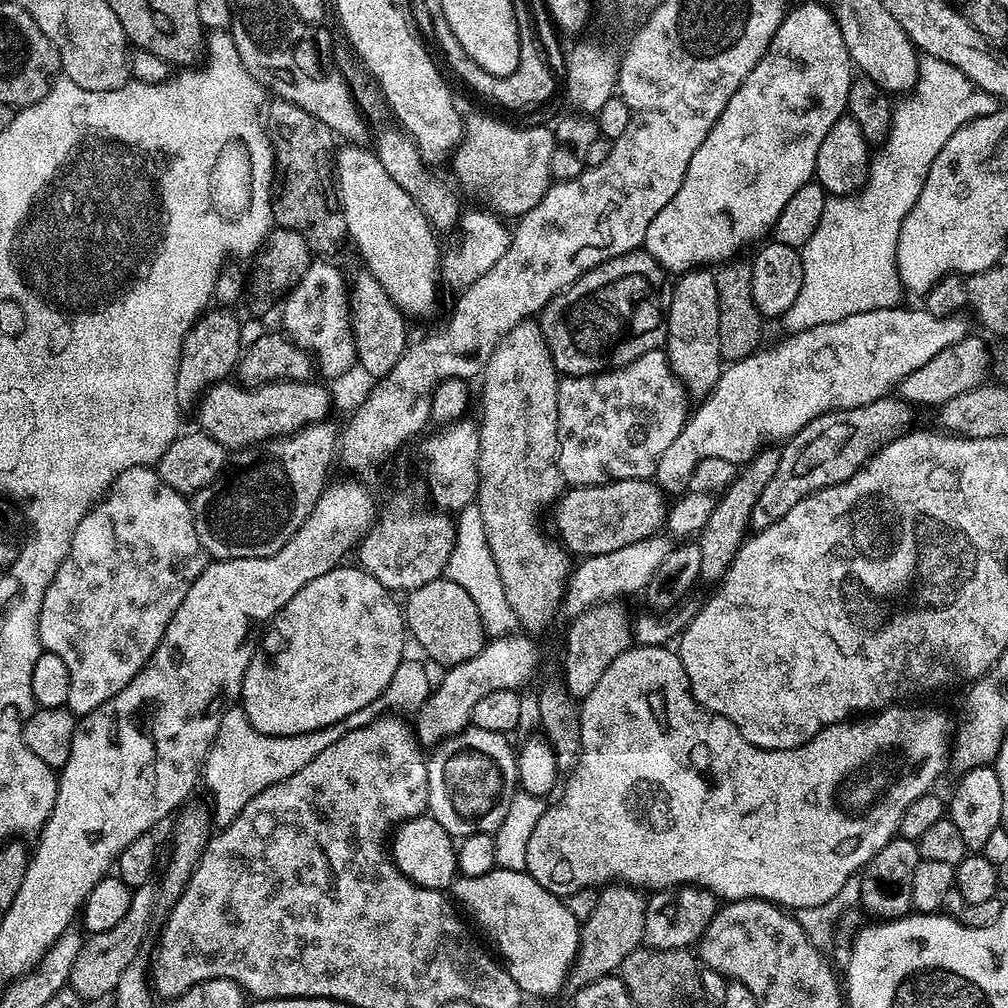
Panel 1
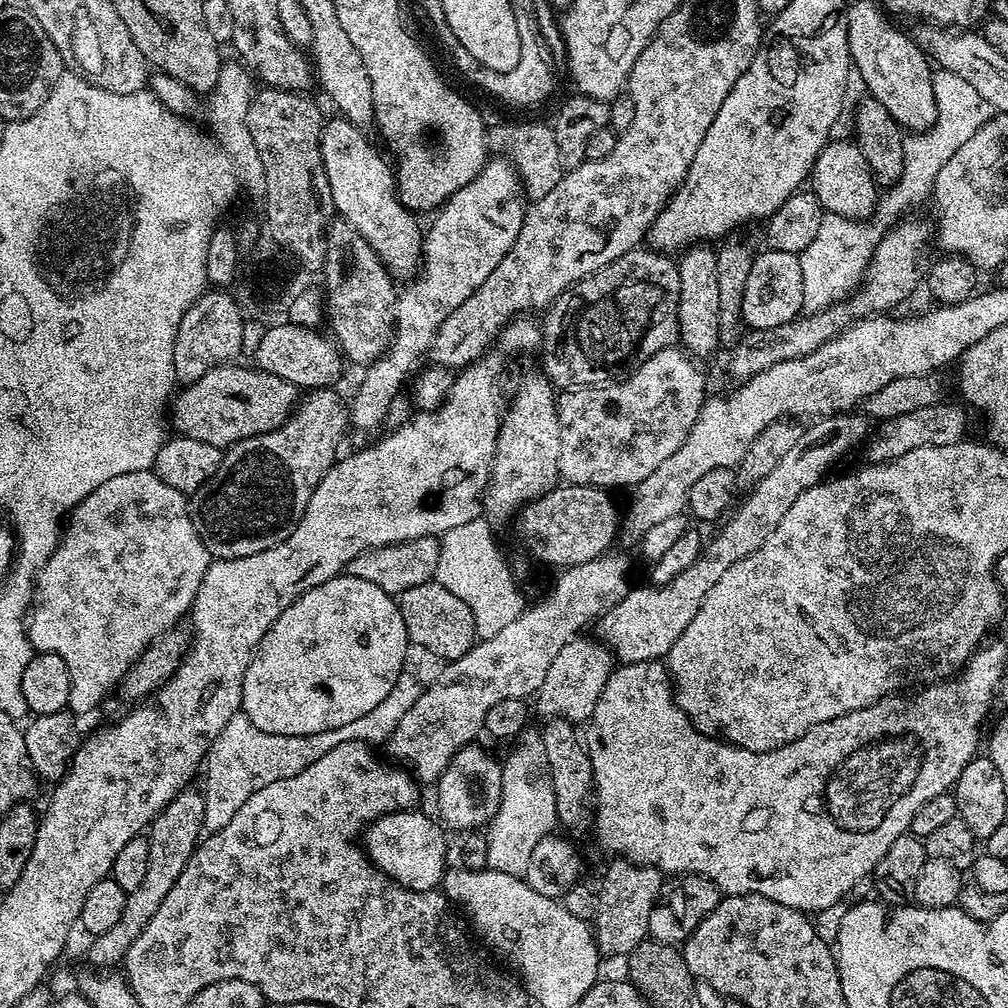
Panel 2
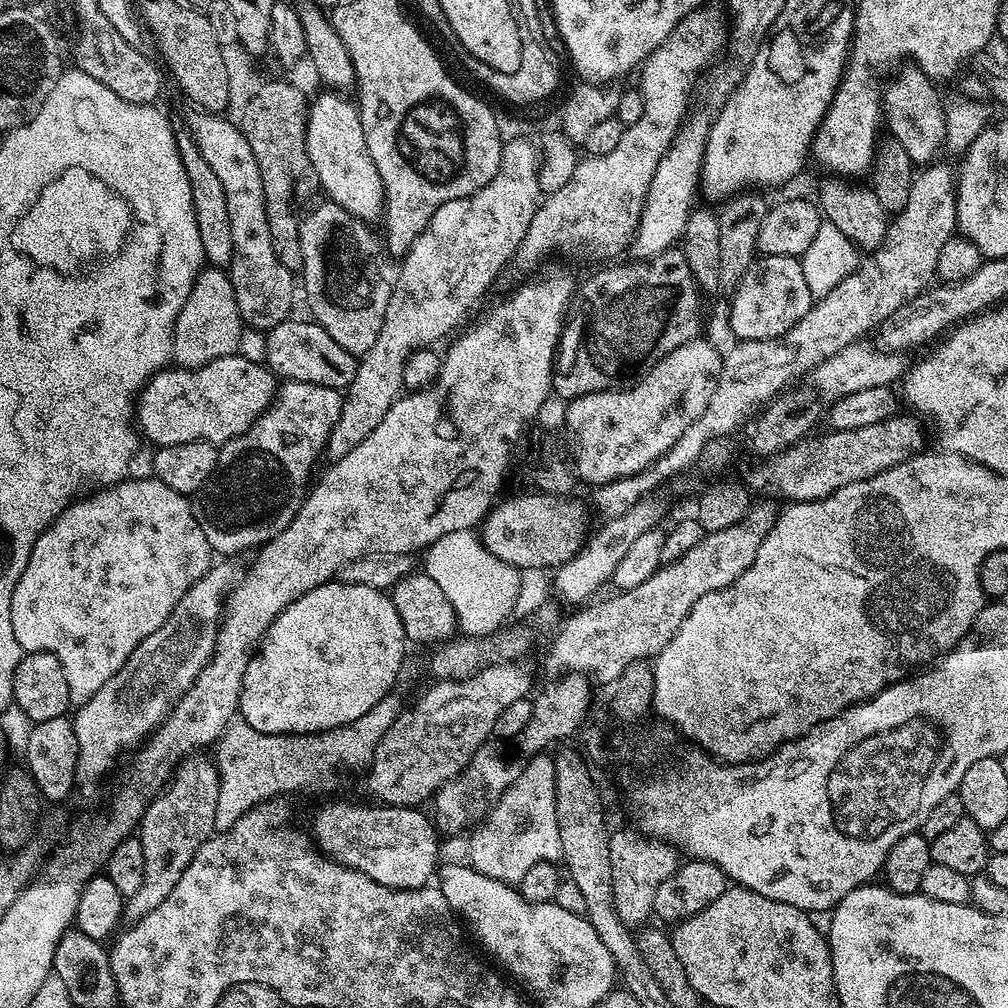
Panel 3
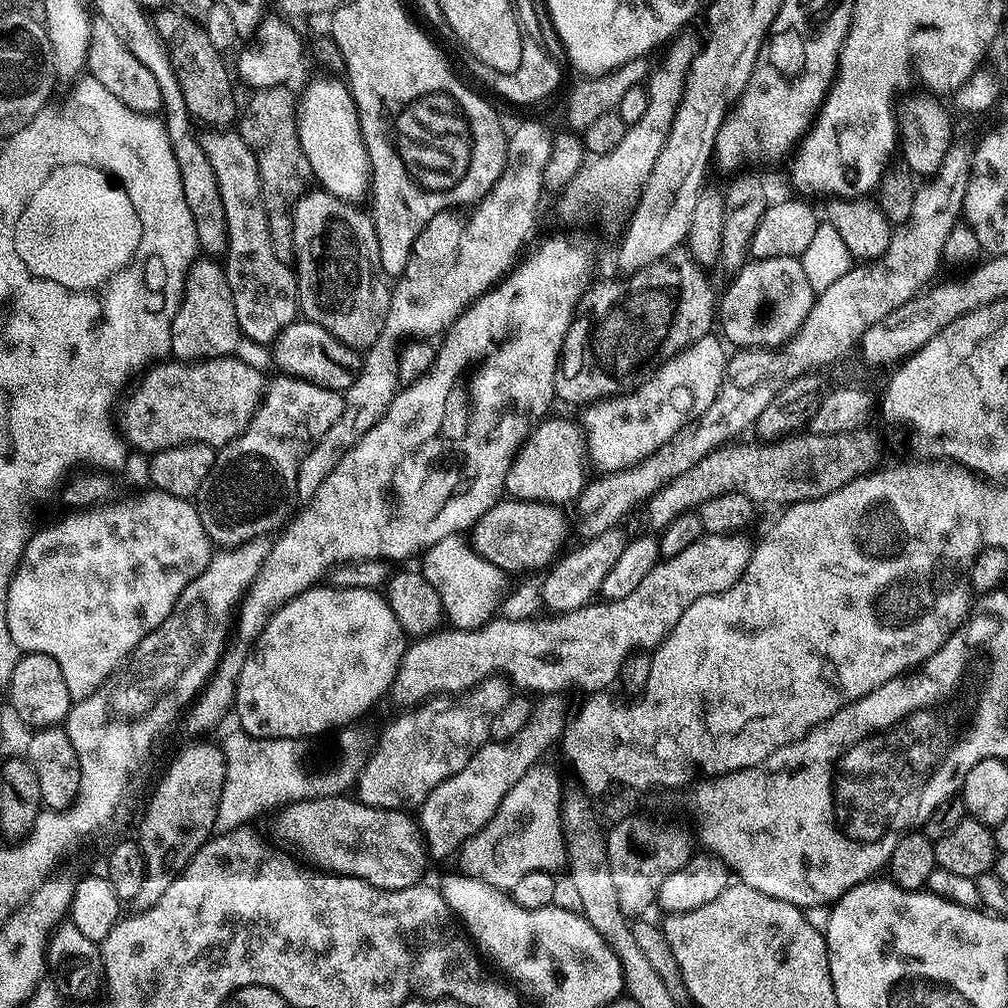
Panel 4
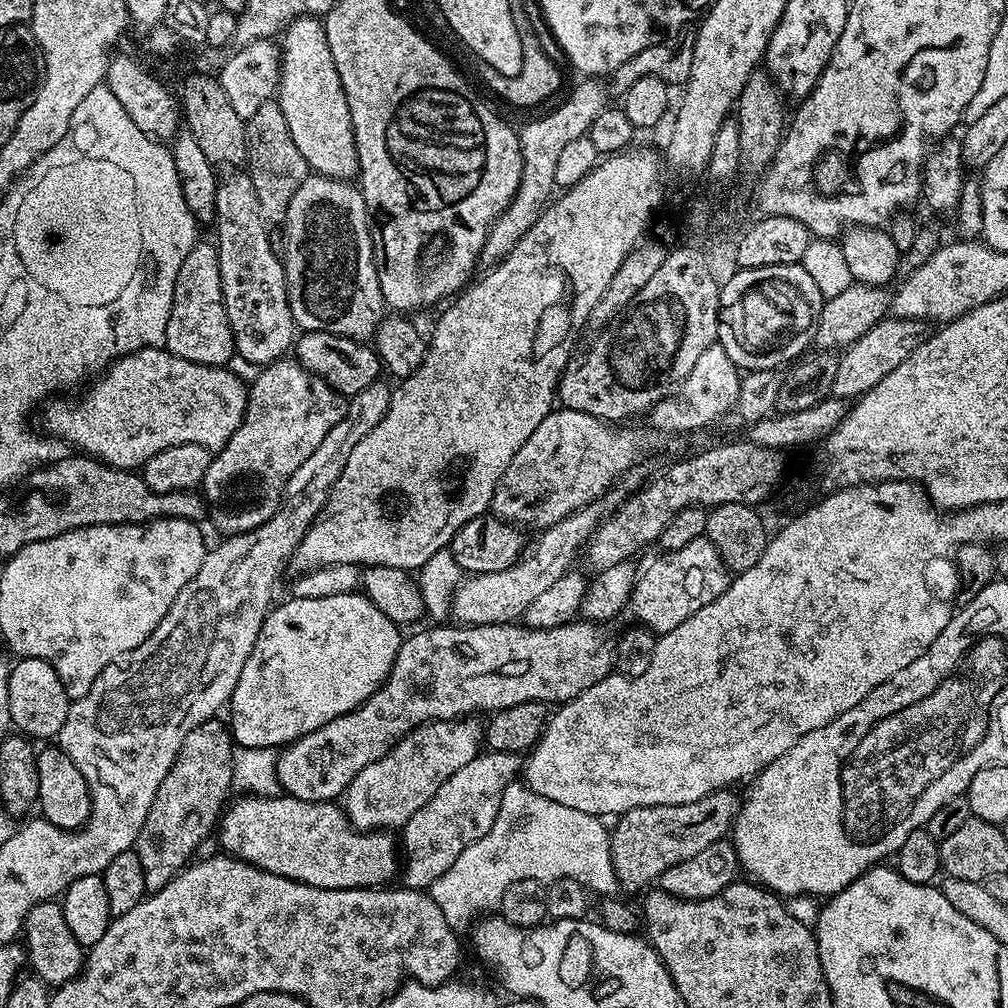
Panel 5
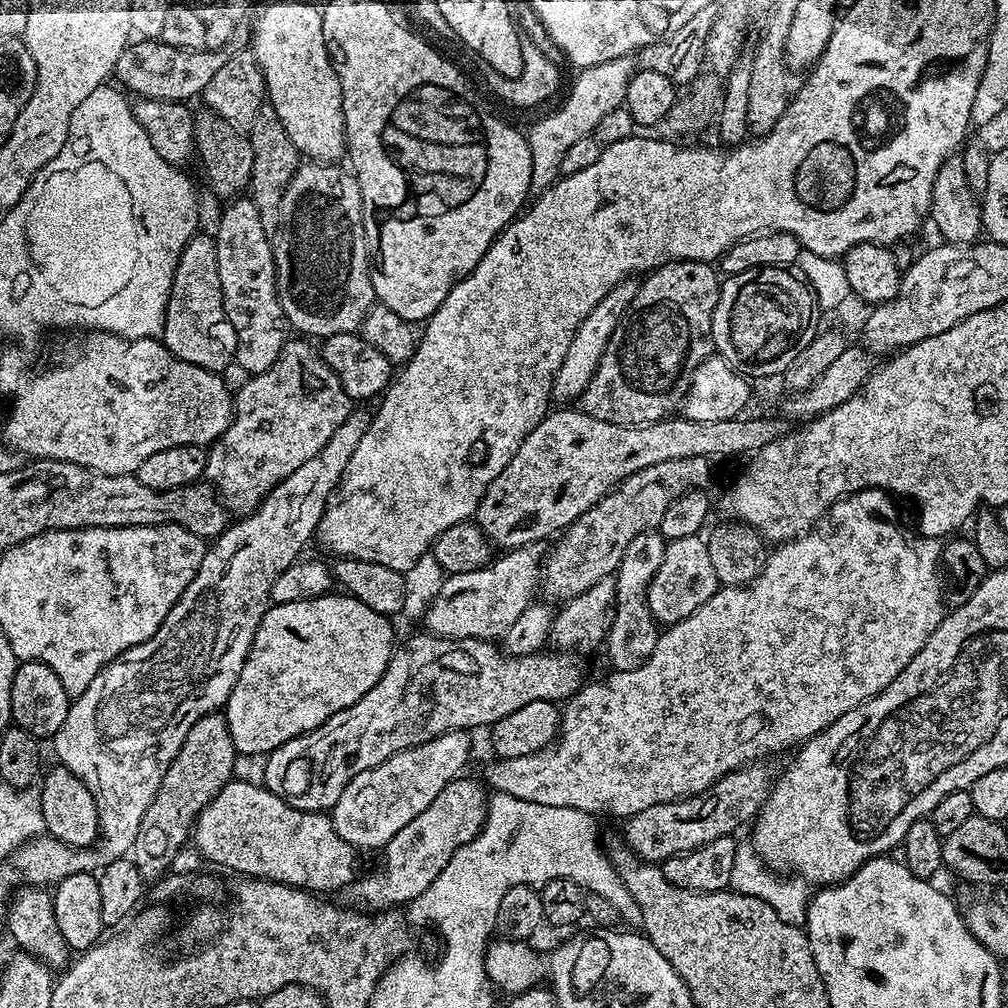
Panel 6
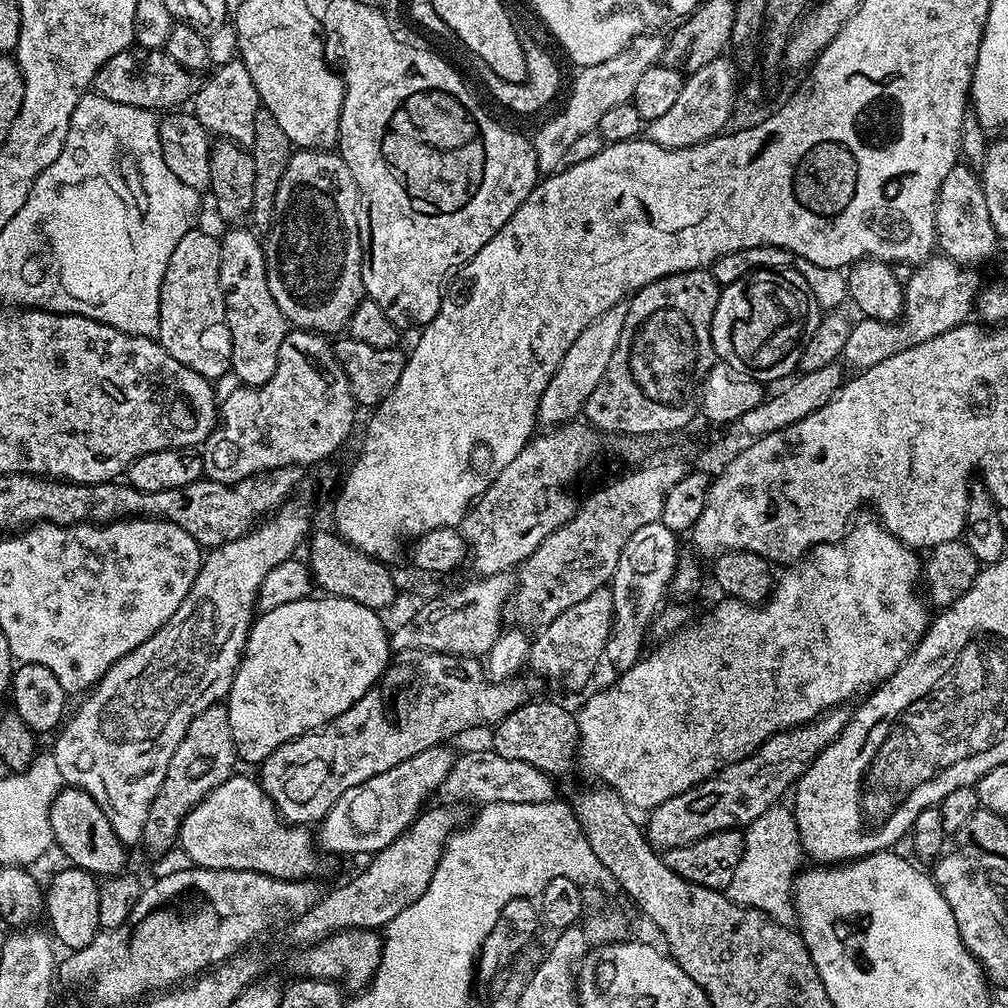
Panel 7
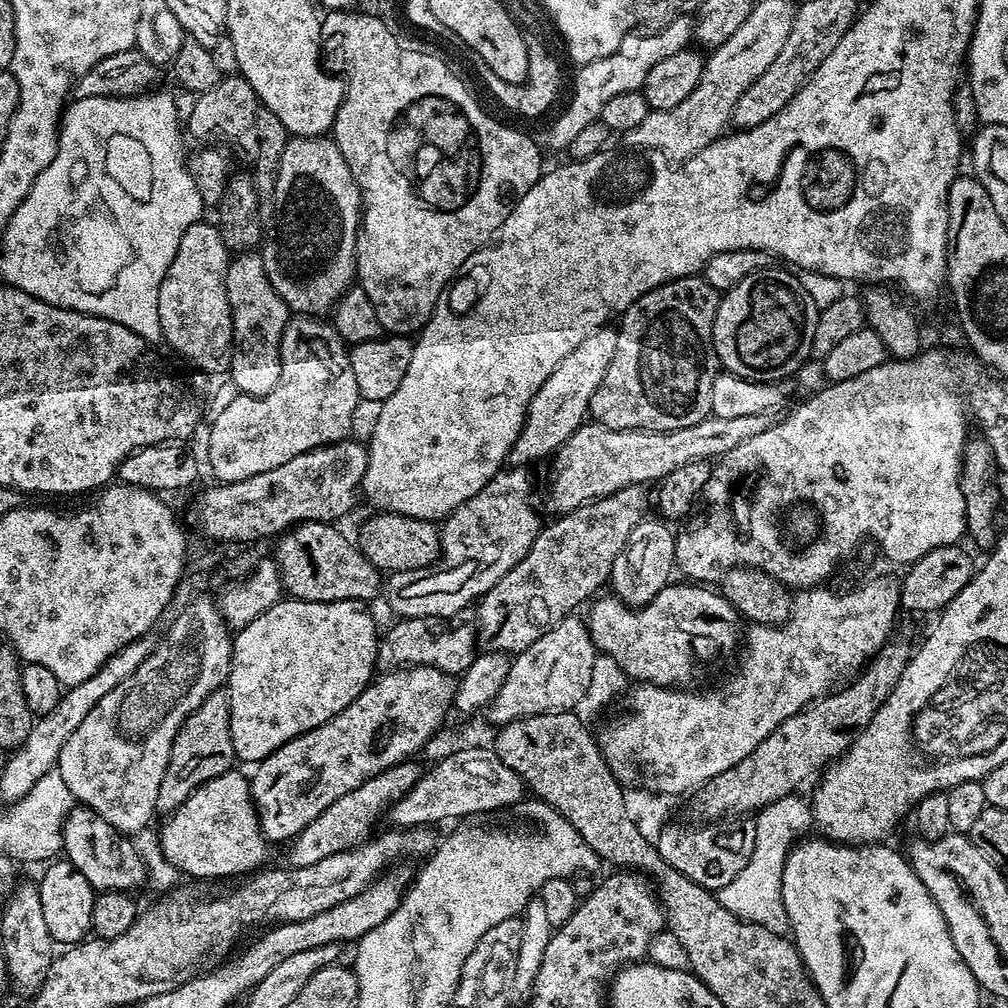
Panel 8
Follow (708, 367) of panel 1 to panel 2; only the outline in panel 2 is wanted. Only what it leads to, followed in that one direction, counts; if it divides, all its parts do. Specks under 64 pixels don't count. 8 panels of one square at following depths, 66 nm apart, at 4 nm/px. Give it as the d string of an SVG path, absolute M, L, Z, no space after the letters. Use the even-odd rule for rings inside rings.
M701 242L679 253L680 293L678 294L679 343L693 358L708 356L721 347L718 322L718 258L716 248Z

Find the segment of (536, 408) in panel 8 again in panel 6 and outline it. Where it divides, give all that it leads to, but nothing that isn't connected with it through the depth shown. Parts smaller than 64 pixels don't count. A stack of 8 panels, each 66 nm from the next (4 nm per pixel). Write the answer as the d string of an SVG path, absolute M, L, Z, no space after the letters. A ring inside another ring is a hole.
M626 278L618 282L618 286L611 288L602 298L602 302L598 302L598 306L594 306L594 310L586 314L574 338L570 338L570 350L566 350L566 358L562 358L562 366L558 366L558 374L552 383L552 400L557 405L568 406L579 401L590 378L594 378L594 370L598 370L598 362L606 350L606 342L610 342L610 334L614 334L614 330L620 325L620 320L626 314L630 302L634 302L640 286L641 281L636 278Z

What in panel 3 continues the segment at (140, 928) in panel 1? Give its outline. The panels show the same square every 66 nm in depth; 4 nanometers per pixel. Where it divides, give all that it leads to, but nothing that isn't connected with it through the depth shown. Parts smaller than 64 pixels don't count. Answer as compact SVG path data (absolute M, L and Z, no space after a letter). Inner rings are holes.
M193 754L176 767L167 787L148 801L148 807L145 808L138 825L142 855L146 858L146 878L142 882L142 890L136 891L125 899L125 921L135 922L146 918L146 914L150 914L150 910L162 906L162 902L166 902L166 897L170 895L170 890L174 890L174 886L178 886L178 878L182 878L186 866L190 866L194 854L198 854L200 847L214 835L216 832L214 814L218 807L219 782L220 770L217 761L212 758L207 760L204 754Z

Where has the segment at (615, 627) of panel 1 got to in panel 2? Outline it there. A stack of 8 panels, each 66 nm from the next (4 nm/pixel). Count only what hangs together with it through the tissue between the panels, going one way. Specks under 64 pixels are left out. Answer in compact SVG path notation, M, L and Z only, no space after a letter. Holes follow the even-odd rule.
M581 634L576 639L566 642L562 650L558 650L558 658L550 662L550 670L546 670L546 678L534 703L544 718L559 718L573 722L591 721L594 706L598 706L598 698L606 686L608 676L614 667L612 649L599 639L587 640Z

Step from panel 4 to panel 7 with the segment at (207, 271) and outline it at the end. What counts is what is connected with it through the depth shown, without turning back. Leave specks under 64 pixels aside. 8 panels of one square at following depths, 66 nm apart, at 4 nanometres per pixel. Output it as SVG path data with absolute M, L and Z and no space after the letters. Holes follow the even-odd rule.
M193 226L189 232L182 234L178 246L174 246L174 254L170 254L170 262L166 266L166 278L162 282L160 295L160 335L161 346L170 354L170 358L178 358L182 366L190 366L198 374L208 380L219 381L219 376L228 376L232 366L232 339L230 326L226 322L226 306L222 298L222 286L218 278L220 269L220 241L214 235L203 232L200 226Z

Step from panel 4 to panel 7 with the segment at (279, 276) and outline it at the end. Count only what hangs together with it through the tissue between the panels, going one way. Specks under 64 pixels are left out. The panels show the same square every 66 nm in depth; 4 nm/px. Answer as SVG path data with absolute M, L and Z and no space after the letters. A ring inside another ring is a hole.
M232 226L225 236L219 237L220 241L220 269L218 270L218 278L220 279L220 285L222 286L222 298L224 299L224 305L226 306L226 322L230 326L230 338L232 339L232 366L230 369L231 375L237 376L241 385L249 388L261 388L266 382L270 382L270 378L274 378L274 370L278 366L278 346L282 346L282 338L286 338L286 334L290 331L290 325L288 320L282 314L282 310L278 310L278 302L274 302L274 294L270 294L270 282L268 281L268 275L266 274L266 258L264 257L264 245L261 237L256 237L257 233L253 231L251 227L240 228L244 226Z

